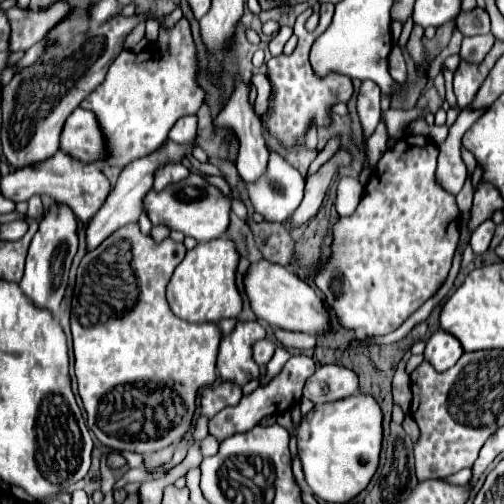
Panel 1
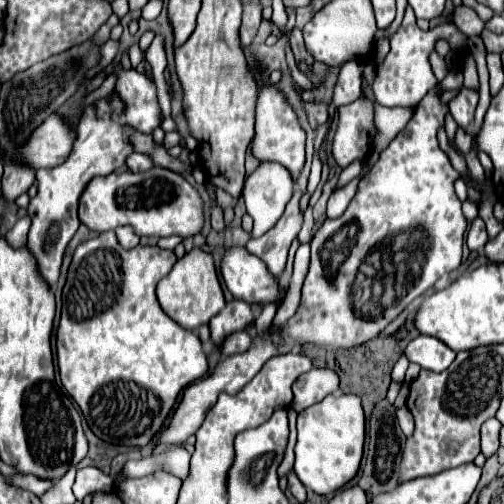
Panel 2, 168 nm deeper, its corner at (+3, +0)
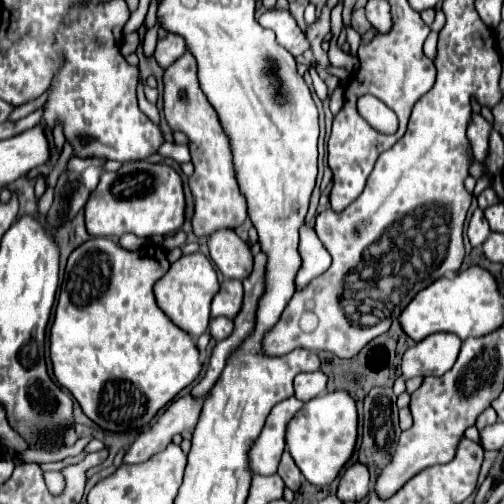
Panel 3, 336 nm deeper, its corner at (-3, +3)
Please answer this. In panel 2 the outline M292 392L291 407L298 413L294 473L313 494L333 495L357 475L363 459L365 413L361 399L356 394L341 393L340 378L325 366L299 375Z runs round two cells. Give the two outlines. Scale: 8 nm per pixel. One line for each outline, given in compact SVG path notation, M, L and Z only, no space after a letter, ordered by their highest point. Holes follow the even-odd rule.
M315 366L311 371L299 375L293 384L292 392L291 407L296 413L300 413L327 396L341 393L340 378L330 368L322 366L322 369L318 369L318 366Z
M332 394L300 411L297 430L293 470L305 489L319 496L333 495L357 475L365 439L365 413L358 395Z

